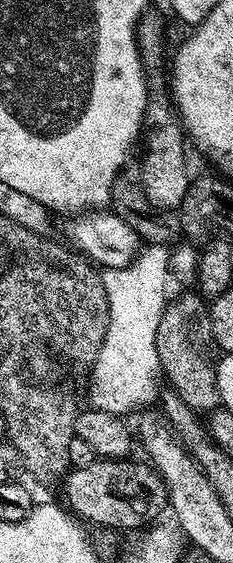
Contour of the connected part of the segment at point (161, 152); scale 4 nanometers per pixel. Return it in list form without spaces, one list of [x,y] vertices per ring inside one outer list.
[[[155,93],[150,95],[144,114],[145,138],[147,134],[145,144],[148,149],[143,158],[143,166],[140,165],[139,171],[150,202],[155,207],[176,211],[184,202],[191,175],[187,170],[187,156],[183,142],[185,132],[182,125],[179,126],[175,122],[173,114],[175,115],[175,112],[169,96]]]

